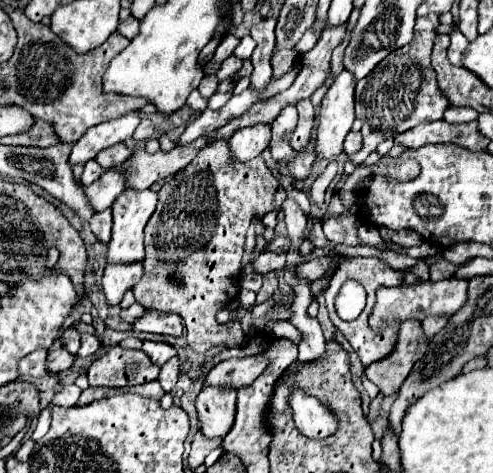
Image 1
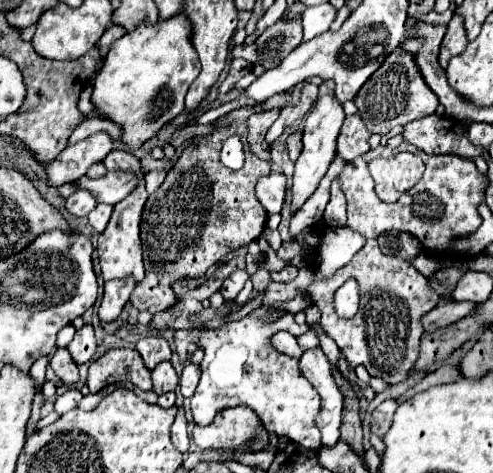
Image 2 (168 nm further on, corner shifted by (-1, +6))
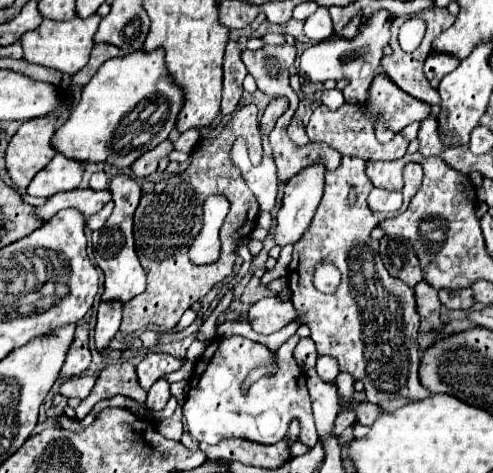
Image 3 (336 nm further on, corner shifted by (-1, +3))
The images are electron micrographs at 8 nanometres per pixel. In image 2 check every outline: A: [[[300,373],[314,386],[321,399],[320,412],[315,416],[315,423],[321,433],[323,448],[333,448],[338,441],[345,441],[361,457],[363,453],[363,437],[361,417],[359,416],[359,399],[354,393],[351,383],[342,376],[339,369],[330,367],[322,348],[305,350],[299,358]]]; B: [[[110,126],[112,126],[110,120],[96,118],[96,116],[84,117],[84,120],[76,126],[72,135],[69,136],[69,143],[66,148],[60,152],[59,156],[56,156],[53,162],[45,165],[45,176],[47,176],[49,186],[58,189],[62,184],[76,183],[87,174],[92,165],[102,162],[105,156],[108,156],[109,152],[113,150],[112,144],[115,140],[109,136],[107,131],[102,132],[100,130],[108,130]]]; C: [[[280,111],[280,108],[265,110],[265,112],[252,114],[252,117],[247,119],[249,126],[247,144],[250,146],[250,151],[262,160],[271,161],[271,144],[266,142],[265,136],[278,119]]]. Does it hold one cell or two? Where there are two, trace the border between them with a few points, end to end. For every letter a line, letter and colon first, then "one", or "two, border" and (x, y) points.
A: two, border (333, 369), (333, 377), (343, 396), (339, 427), (342, 439)
B: two, border (100, 131), (95, 131), (74, 143), (69, 143)
C: one

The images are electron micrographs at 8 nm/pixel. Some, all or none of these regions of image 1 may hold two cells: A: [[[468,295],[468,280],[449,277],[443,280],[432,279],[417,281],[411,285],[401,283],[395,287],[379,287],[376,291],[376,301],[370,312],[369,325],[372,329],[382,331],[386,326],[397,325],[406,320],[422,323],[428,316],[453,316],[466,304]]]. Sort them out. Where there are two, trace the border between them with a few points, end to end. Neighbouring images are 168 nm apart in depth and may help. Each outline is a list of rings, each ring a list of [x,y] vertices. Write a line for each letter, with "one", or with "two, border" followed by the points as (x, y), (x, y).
A: one

